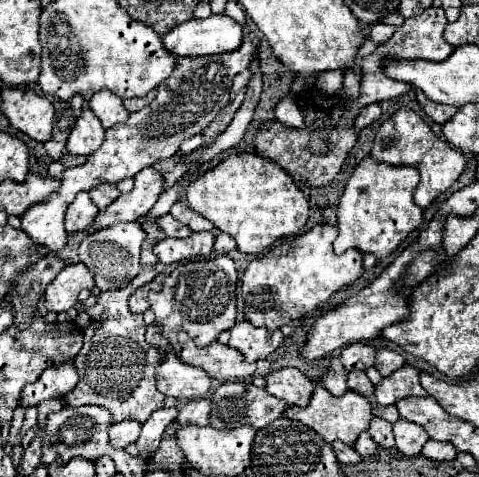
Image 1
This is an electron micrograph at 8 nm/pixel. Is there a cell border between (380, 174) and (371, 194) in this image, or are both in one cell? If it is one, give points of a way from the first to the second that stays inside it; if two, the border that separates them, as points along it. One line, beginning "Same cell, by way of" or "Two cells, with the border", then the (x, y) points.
Same cell, by way of (377, 188)

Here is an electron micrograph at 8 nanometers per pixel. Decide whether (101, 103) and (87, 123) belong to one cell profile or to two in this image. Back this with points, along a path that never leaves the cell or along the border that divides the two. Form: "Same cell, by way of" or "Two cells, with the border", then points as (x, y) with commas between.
Two cells, with the border (86, 106), (91, 108), (91, 111), (99, 118), (99, 121), (101, 121), (102, 126), (106, 130)

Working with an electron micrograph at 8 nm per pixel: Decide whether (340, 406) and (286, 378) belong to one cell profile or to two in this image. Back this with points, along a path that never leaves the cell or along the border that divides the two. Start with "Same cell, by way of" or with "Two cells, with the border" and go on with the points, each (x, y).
Two cells, with the border (288, 407), (295, 406), (304, 408), (304, 406), (307, 406), (310, 403), (310, 398), (313, 396), (317, 383)

